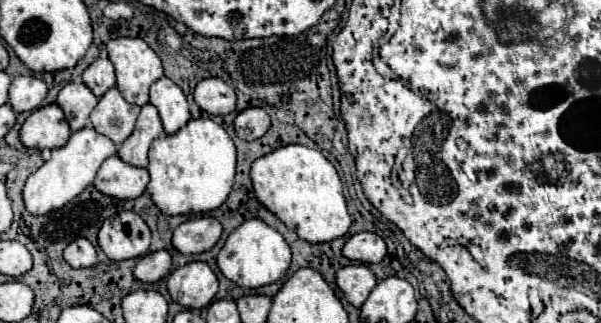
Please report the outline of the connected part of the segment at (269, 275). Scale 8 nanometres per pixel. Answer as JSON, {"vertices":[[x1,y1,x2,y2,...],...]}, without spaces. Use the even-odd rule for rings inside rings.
{"vertices":[[249,219,241,223,225,241,223,249,217,255,219,271,243,289,257,289,263,285,271,285,279,281,291,265,291,249,283,235,271,229,261,219]]}

